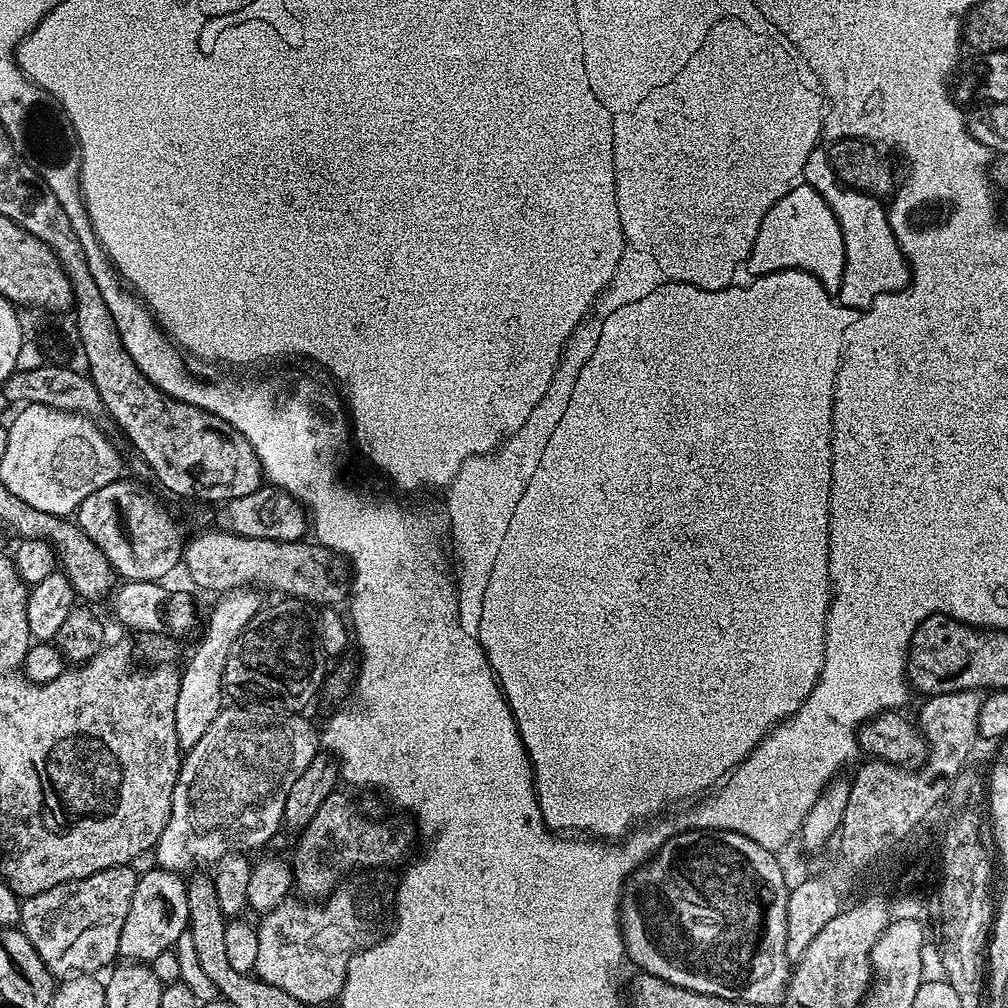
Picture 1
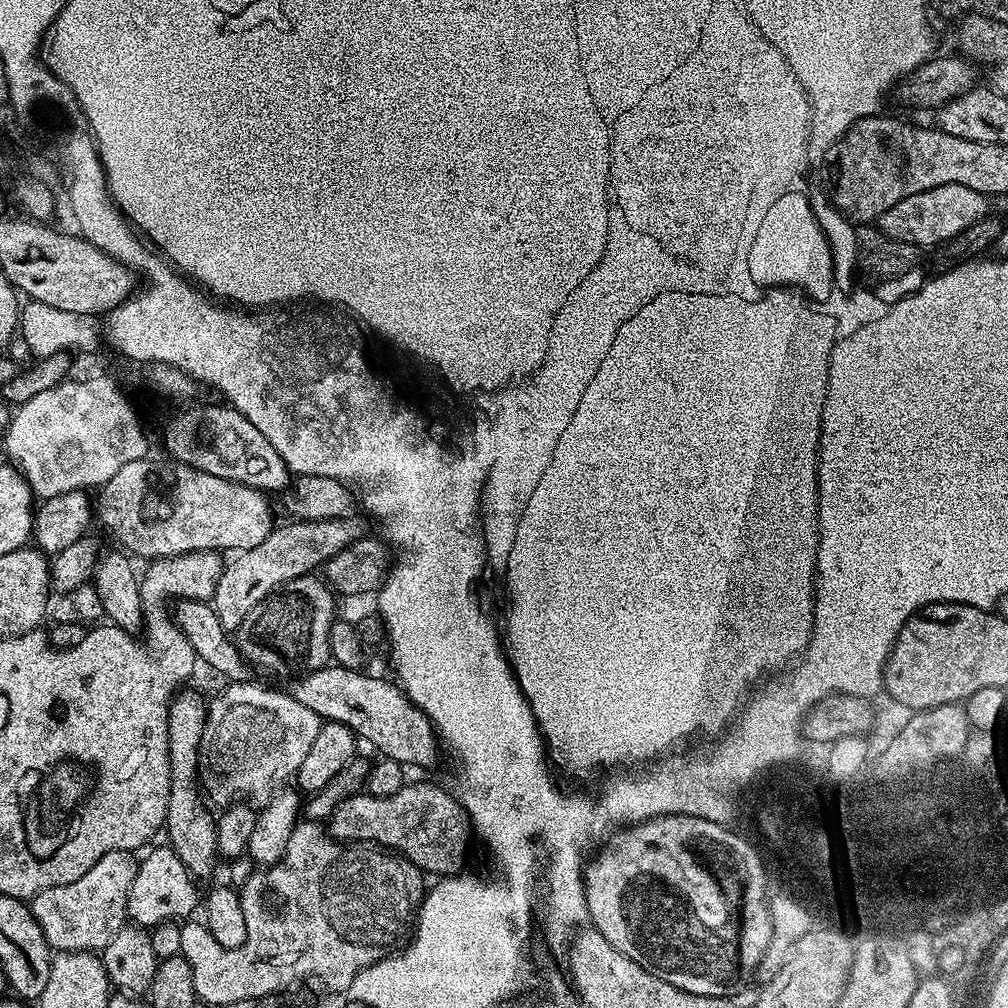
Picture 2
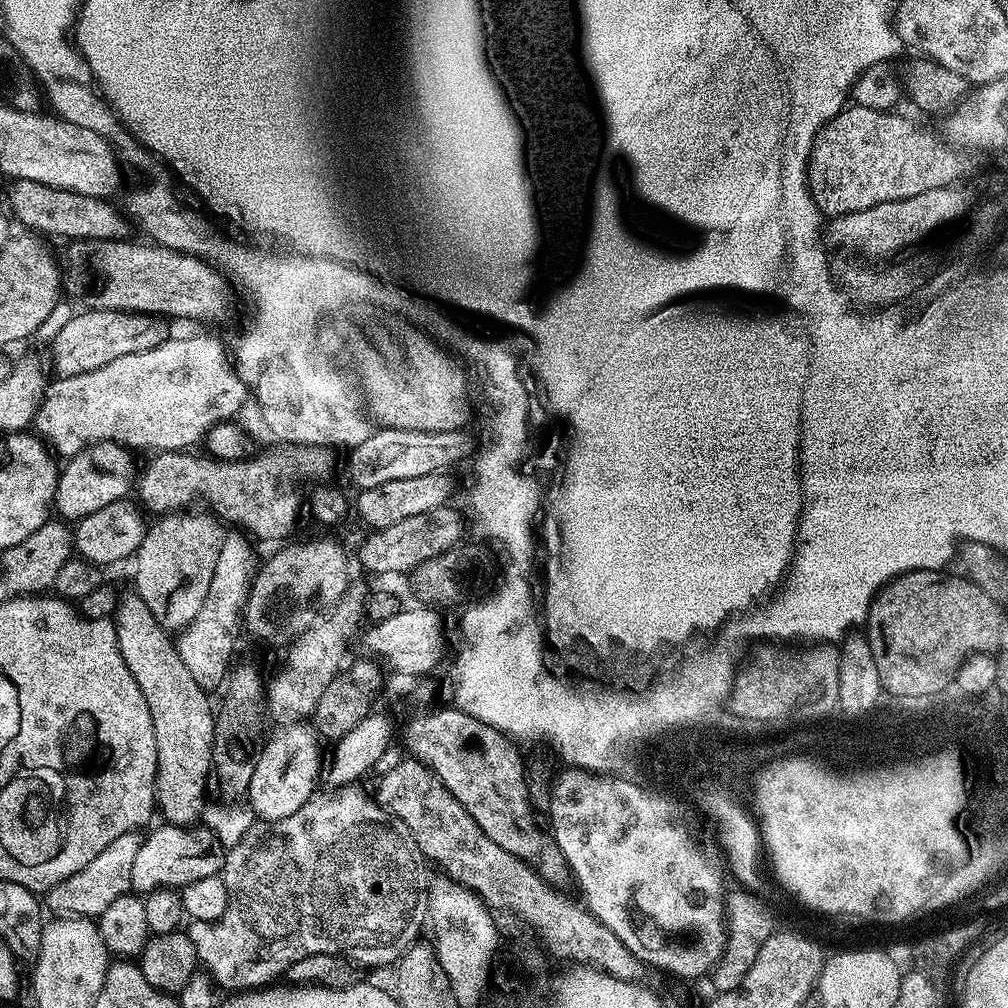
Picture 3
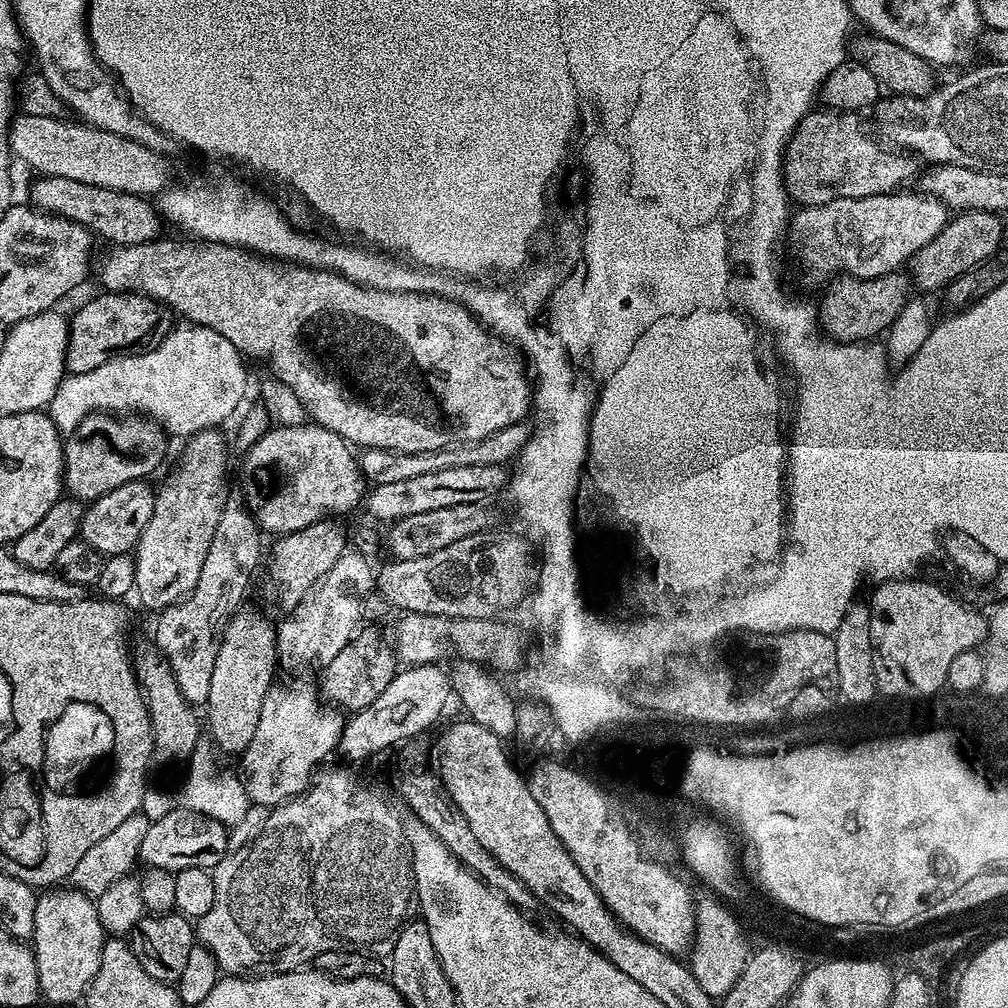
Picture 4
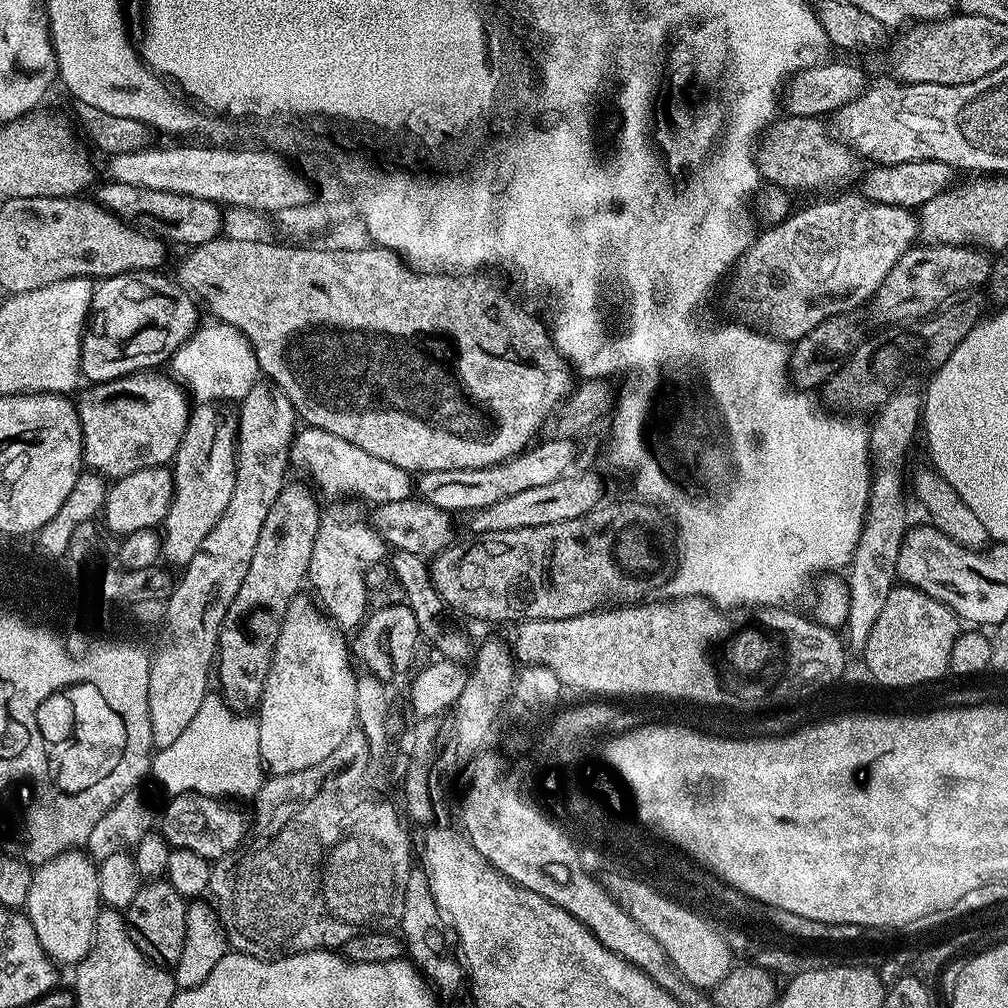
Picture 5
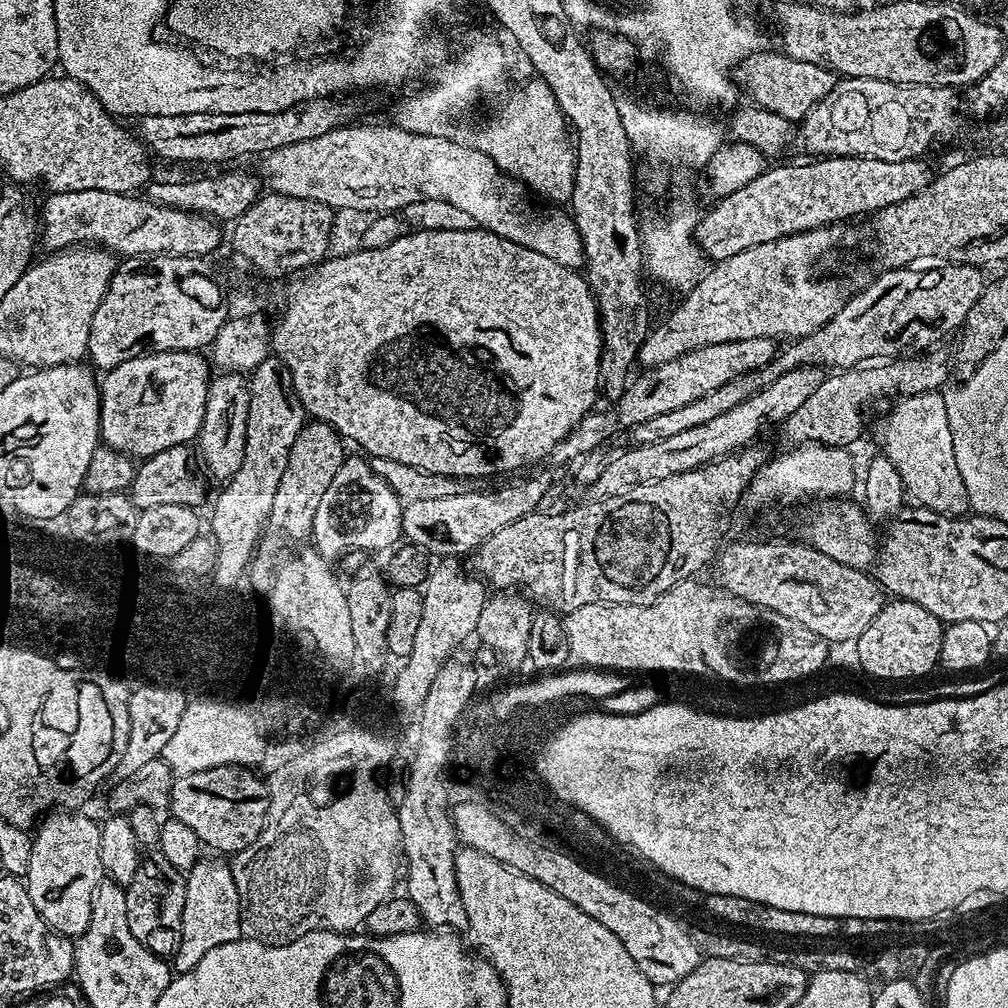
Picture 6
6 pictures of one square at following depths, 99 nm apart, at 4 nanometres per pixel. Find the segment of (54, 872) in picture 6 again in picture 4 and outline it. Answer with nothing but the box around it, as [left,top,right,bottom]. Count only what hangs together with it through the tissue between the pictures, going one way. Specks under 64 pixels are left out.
[30,886,106,1004]

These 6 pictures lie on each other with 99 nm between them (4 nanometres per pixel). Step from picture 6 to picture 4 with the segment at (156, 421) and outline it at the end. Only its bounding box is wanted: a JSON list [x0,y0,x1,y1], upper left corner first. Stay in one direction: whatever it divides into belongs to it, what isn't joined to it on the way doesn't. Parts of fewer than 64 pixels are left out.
[64,411,170,502]

